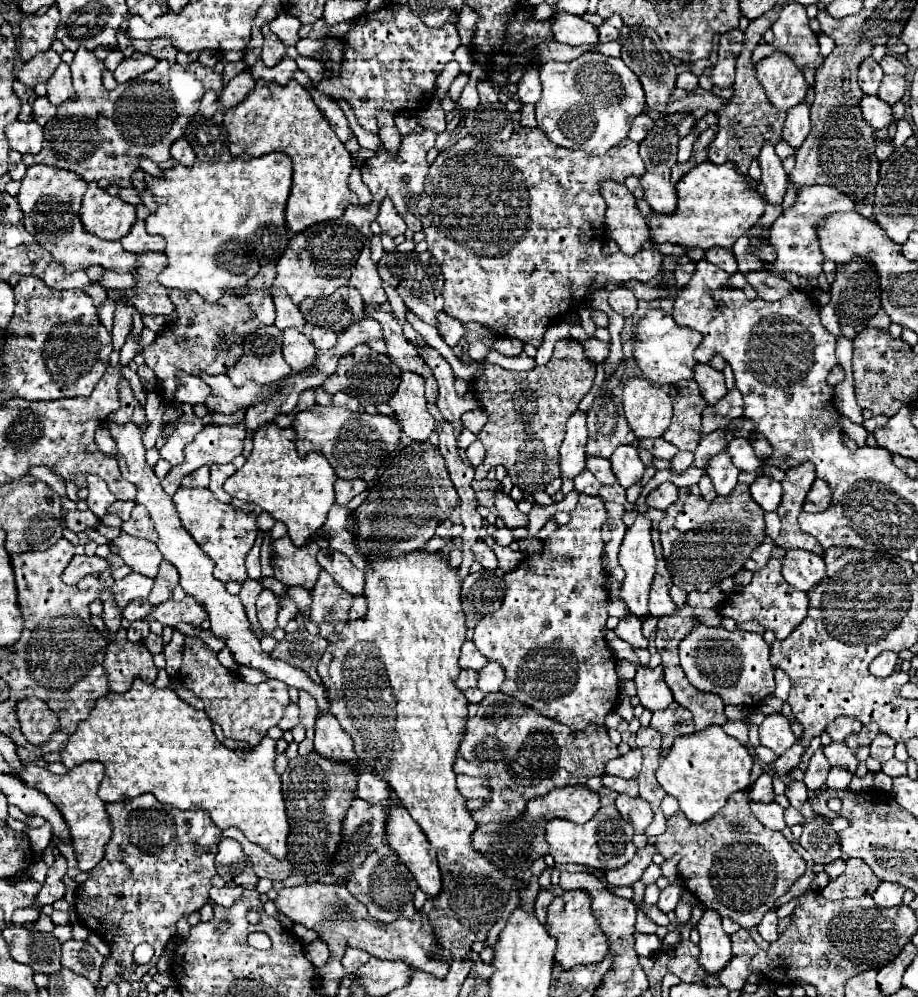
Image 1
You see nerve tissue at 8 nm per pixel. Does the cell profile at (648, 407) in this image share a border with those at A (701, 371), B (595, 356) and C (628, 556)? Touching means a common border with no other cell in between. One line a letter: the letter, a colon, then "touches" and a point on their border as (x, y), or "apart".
A: apart
B: apart
C: apart

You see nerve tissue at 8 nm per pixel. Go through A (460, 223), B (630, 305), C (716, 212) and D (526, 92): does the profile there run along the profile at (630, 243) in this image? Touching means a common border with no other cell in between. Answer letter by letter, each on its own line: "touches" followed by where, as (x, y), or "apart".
A: touches (606, 202)
B: apart
C: touches (648, 228)
D: apart

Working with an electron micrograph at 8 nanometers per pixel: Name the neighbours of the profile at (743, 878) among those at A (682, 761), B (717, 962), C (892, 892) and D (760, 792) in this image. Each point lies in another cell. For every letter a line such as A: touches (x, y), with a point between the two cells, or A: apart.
A: touches (715, 814)
B: touches (715, 911)
C: apart
D: touches (749, 796)

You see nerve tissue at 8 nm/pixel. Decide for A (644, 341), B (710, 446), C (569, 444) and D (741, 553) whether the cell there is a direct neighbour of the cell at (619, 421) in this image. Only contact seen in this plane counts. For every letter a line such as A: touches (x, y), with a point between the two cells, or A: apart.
A: apart
B: apart
C: touches (587, 435)
D: apart

